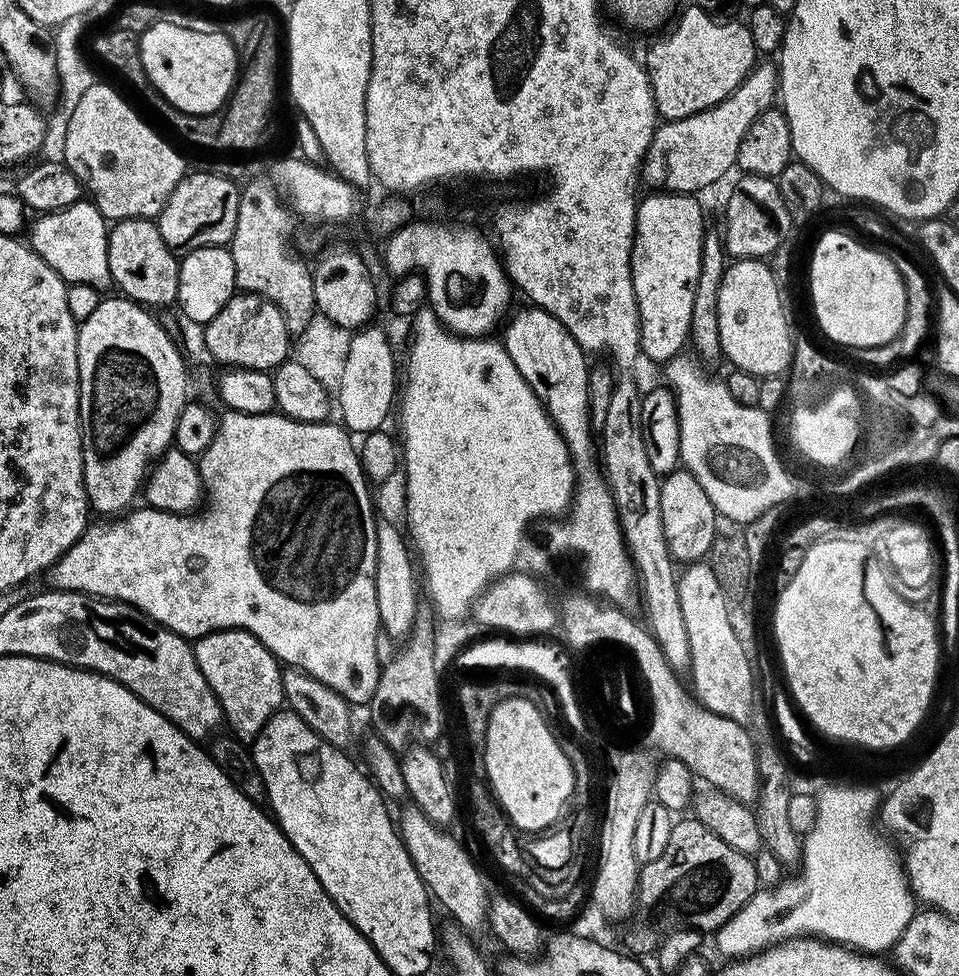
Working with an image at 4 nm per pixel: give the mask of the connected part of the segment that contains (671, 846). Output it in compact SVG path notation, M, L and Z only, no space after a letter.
M697 818L690 820L677 819L672 826L670 842L666 842L666 850L658 854L649 864L643 865L640 870L640 886L638 889L638 916L640 921L636 929L628 936L628 944L633 953L641 954L647 948L655 949L661 939L659 932L652 924L665 924L665 929L672 930L677 926L694 928L704 934L715 933L730 920L742 906L758 891L756 880L756 861L751 855L740 853L732 846L728 846L716 833L712 833L706 825Z

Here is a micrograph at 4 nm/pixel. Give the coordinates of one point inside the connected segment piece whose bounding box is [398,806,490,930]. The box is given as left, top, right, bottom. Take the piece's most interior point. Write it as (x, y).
(446, 868)

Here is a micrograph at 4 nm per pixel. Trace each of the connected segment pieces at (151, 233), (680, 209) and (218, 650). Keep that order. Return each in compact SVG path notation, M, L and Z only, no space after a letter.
M133 218L113 223L108 233L106 251L112 283L124 291L121 293L127 299L153 309L160 308L163 304L177 303L180 260L177 253L171 252L166 242L162 242L160 225L155 219Z
M652 194L649 200L641 199L638 204L636 214L636 238L632 241L632 285L634 286L634 294L636 295L636 305L638 306L638 314L640 315L640 350L645 357L649 356L652 360L661 360L667 362L679 355L685 348L684 343L690 340L692 331L692 311L694 310L694 294L698 286L698 278L700 277L700 263L702 262L702 250L704 249L704 233L706 225L700 217L700 204L698 199L691 195L677 194Z
M239 630L209 632L208 635L195 641L194 651L202 674L210 686L210 690L214 690L220 708L224 711L224 720L232 727L229 728L231 735L235 736L237 740L245 742L255 740L256 735L262 730L262 726L266 726L268 719L281 711L282 705L285 703L280 661L256 637Z

